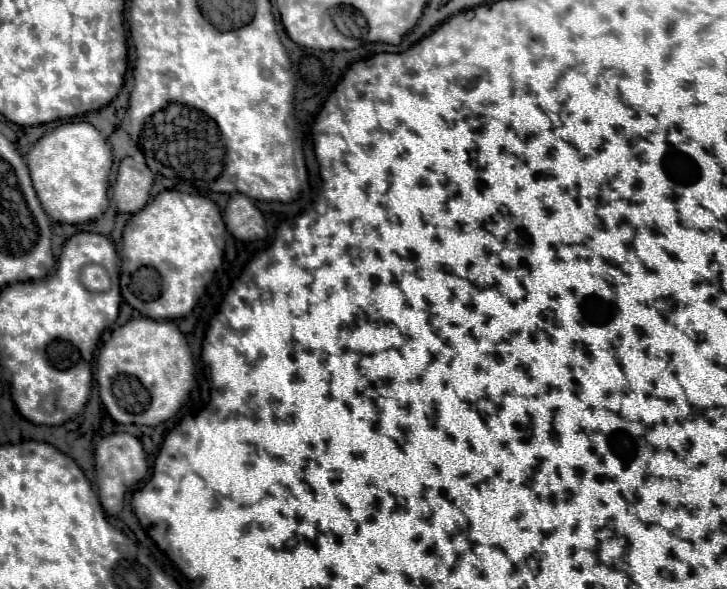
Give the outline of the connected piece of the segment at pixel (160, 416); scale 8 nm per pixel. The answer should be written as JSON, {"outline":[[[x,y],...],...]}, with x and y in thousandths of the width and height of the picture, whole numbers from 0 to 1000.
{"outline":[[[199,537],[180,540],[172,553],[161,557],[150,581],[142,584],[142,611],[139,594],[133,604],[133,652],[136,672],[150,699],[150,706],[161,720],[197,720],[197,723],[216,723],[246,699],[246,693],[260,676],[260,666],[268,652],[265,642],[265,608],[254,570],[246,564],[241,547],[235,543],[208,543]]]}

